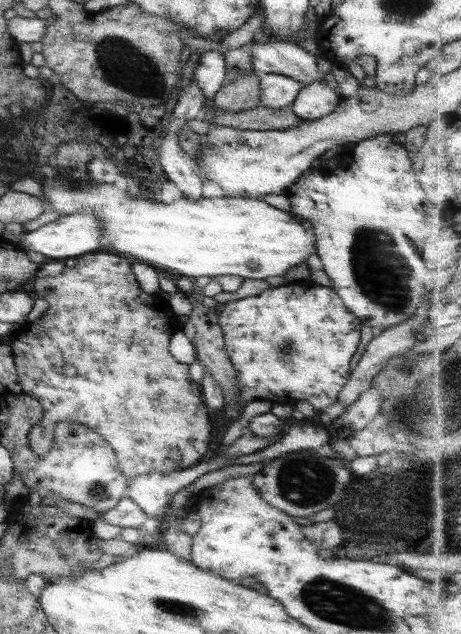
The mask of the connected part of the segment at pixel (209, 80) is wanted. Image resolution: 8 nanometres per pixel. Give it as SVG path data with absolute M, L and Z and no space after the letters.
M206 51L197 59L194 69L194 81L198 84L204 98L212 102L214 94L219 90L225 76L225 63L219 51Z

